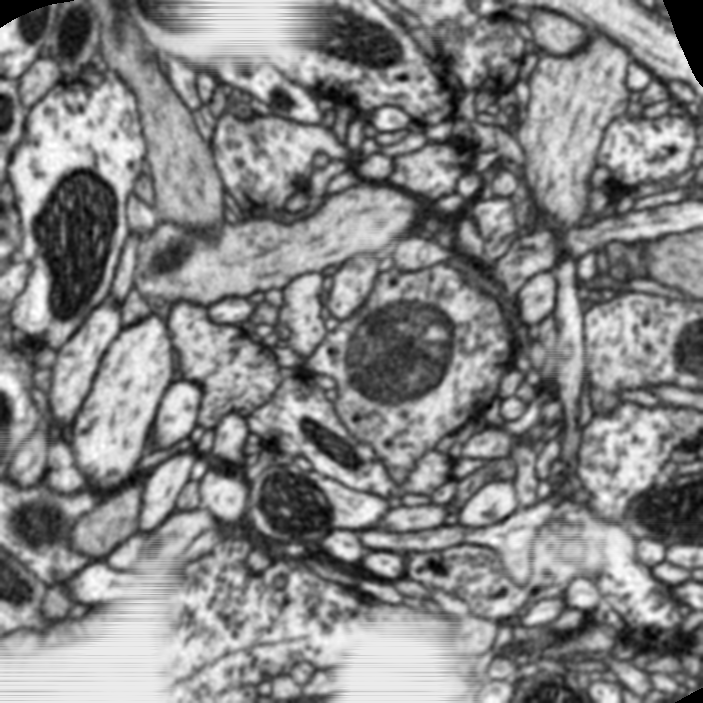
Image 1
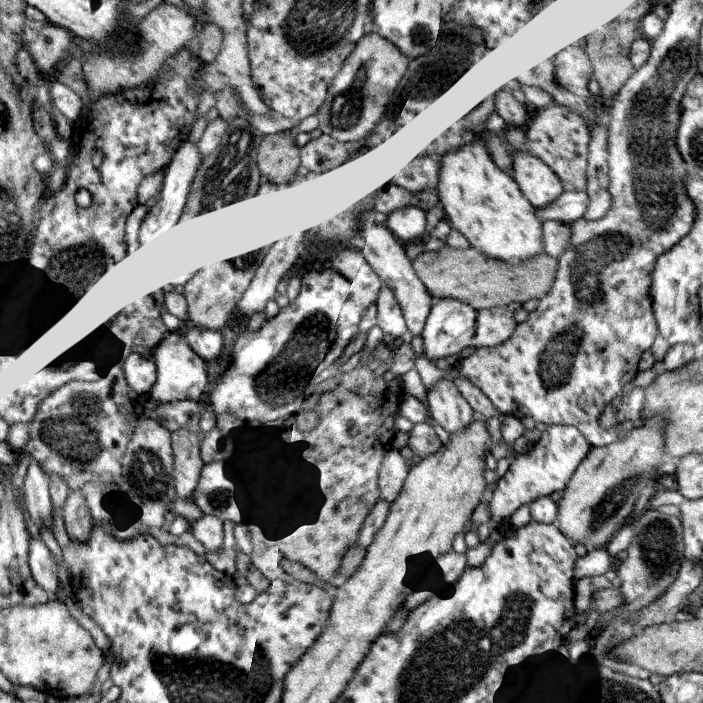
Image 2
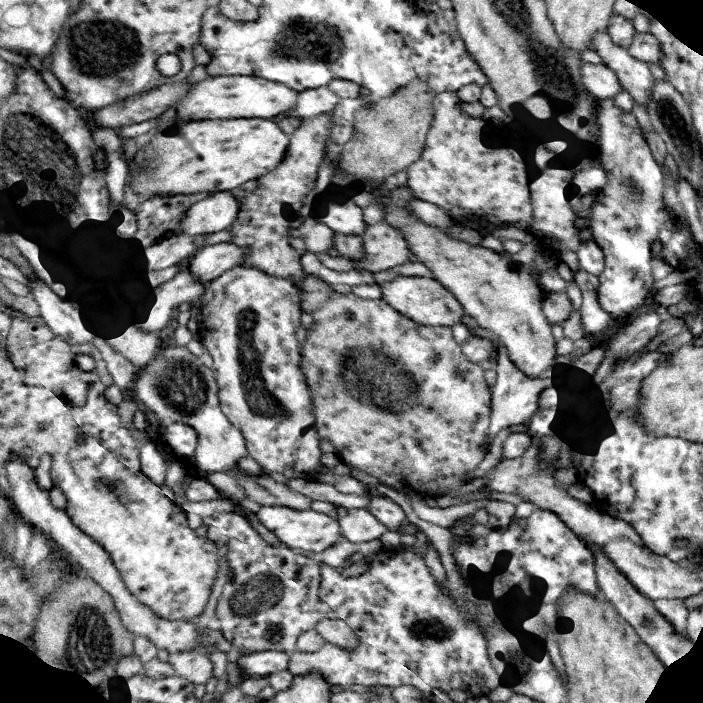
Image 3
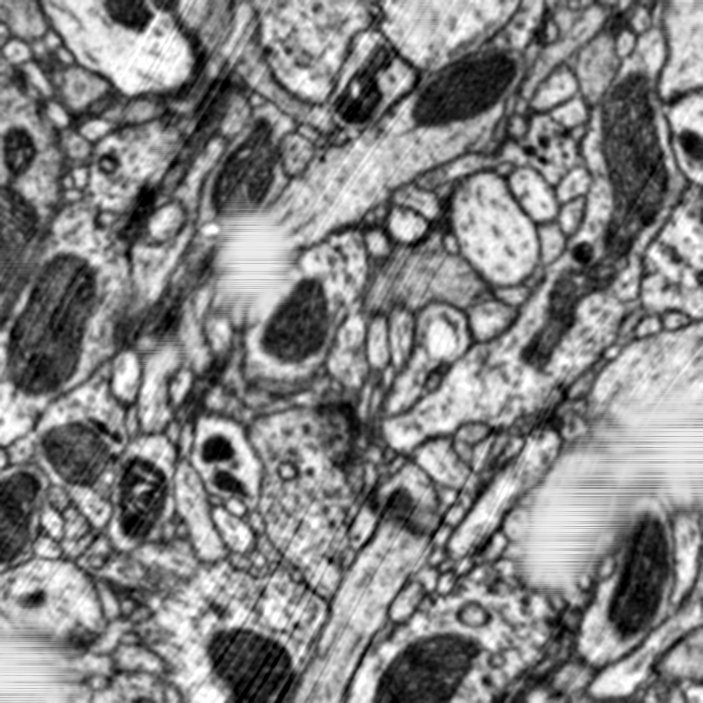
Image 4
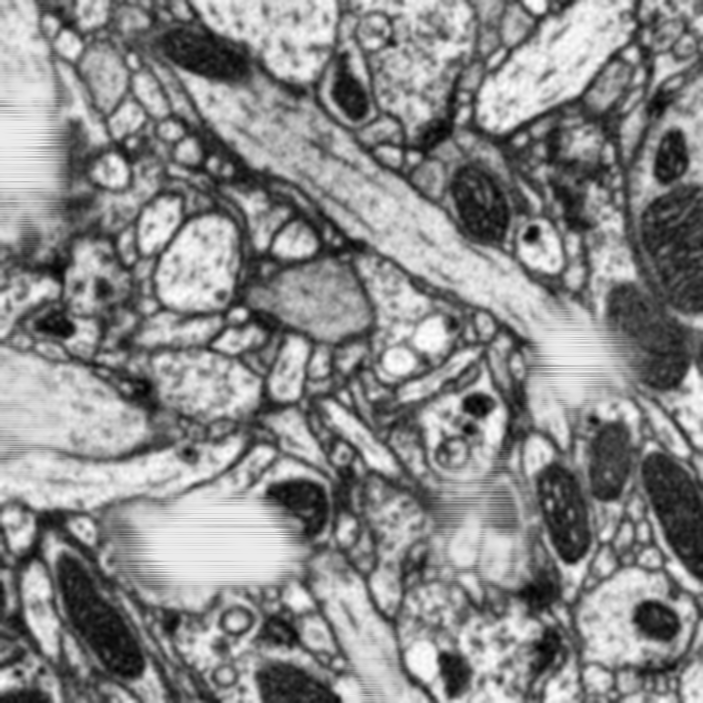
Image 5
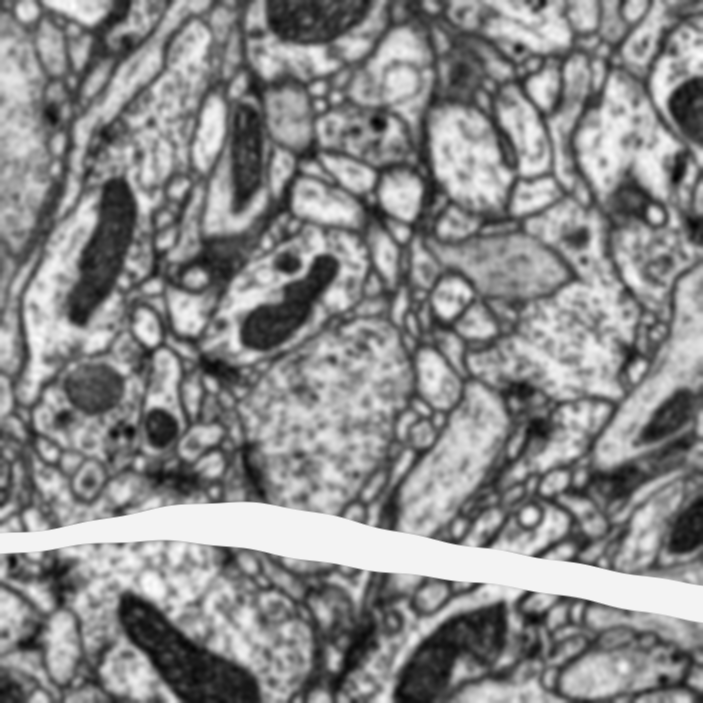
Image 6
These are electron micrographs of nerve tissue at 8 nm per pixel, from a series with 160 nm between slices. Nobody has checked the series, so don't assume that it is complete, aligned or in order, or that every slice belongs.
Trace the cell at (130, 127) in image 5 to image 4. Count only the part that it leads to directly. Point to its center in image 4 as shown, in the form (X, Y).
(574, 113)

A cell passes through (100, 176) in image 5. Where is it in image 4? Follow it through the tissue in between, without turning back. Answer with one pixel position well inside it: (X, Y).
(574, 185)

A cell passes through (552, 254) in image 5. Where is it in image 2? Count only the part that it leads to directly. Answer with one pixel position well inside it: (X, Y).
(158, 226)

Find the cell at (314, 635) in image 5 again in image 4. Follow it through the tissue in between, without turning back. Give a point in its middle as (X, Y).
(404, 606)

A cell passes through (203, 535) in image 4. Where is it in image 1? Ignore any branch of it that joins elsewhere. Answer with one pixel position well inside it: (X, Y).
(399, 520)

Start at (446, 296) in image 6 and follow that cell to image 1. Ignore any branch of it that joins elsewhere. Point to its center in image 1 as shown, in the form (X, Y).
(234, 311)

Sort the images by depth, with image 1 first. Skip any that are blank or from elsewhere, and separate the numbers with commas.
1, 3, 6, 2, 4, 5

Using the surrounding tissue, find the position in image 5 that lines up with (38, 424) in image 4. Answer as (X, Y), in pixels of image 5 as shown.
(652, 409)

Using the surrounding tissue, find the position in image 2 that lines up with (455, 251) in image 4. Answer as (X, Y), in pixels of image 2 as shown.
(466, 258)

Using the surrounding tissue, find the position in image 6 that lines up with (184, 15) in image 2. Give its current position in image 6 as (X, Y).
(191, 7)

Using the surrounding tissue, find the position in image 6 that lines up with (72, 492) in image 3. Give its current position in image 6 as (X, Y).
(97, 175)

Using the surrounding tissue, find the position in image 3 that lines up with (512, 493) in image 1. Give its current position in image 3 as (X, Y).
(310, 535)

